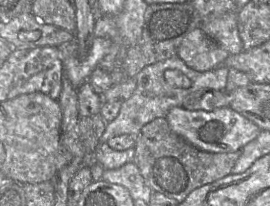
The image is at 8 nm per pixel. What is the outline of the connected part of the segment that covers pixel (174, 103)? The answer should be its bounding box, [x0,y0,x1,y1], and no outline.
[98,56,228,144]

